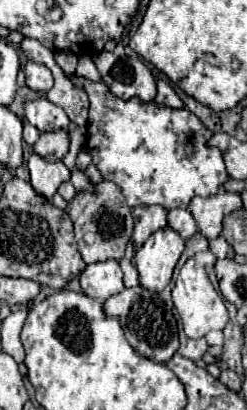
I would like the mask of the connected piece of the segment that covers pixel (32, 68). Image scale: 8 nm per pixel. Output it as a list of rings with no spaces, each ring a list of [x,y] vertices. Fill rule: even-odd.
[[[27,62],[25,66],[25,76],[27,76],[27,86],[31,90],[37,90],[41,94],[49,92],[53,88],[53,76],[51,70],[45,64],[39,62]]]

